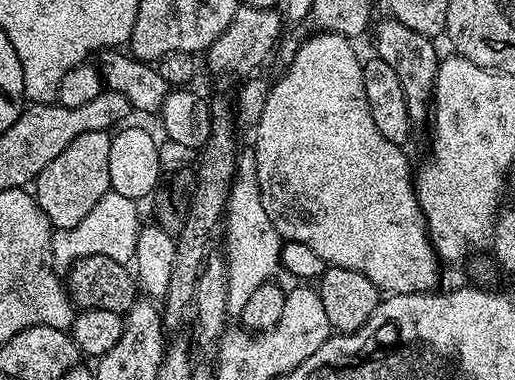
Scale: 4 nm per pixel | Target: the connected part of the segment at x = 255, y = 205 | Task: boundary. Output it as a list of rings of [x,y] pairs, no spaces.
[[[251,144],[242,145],[238,149],[236,174],[233,177],[223,220],[223,234],[225,230],[227,238],[225,259],[228,264],[228,312],[233,318],[240,317],[244,305],[257,288],[276,284],[282,291],[289,293],[299,284],[295,275],[287,272],[281,265],[281,252],[285,242],[263,206],[255,152],[256,147]]]

